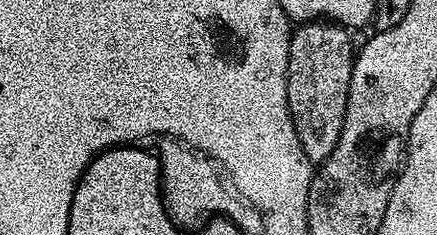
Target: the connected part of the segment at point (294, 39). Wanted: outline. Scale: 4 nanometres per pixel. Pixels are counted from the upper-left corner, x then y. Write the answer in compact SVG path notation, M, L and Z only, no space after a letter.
M314 21L312 23L300 24L289 37L289 60L287 61L287 105L291 113L291 121L295 125L295 133L303 145L303 153L307 153L310 163L320 165L327 157L331 157L331 149L339 141L339 133L343 133L343 117L347 113L347 93L351 89L351 73L353 72L353 61L355 58L355 43L349 40L350 32L339 23L332 21Z

